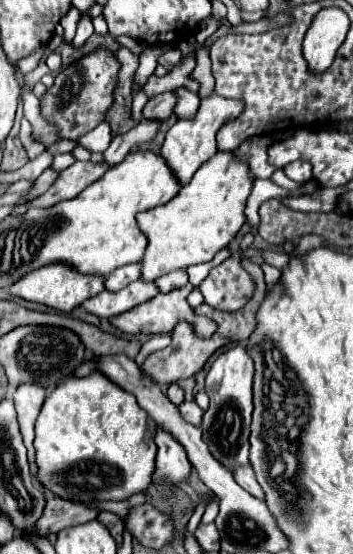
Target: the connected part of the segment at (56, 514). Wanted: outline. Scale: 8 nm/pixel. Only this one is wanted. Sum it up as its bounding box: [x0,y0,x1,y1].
[39,499,101,535]

